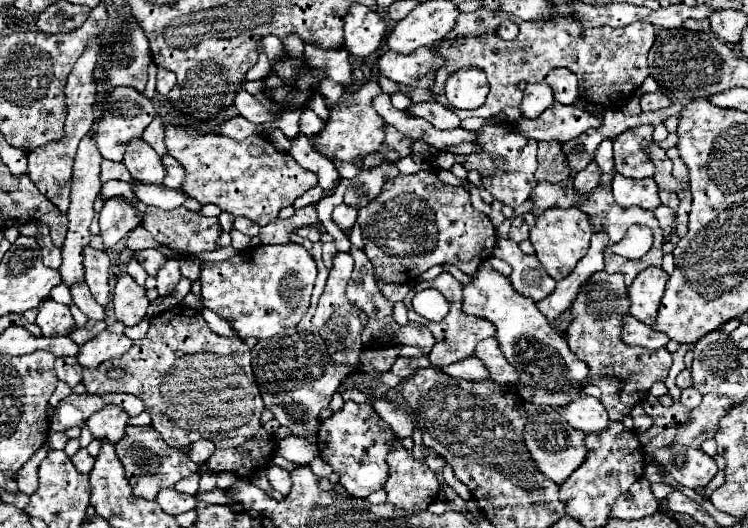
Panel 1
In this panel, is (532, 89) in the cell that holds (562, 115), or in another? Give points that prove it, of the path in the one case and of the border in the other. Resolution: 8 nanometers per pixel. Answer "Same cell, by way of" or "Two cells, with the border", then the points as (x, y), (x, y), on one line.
Two cells, with the border (523, 117), (529, 120), (536, 120), (551, 104), (555, 103)

